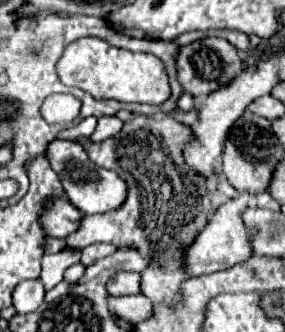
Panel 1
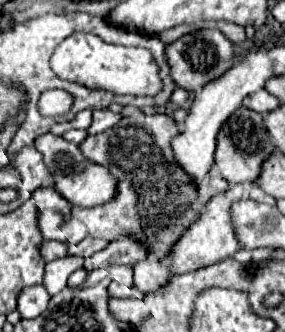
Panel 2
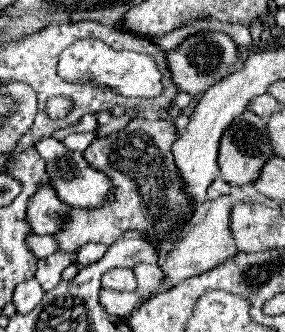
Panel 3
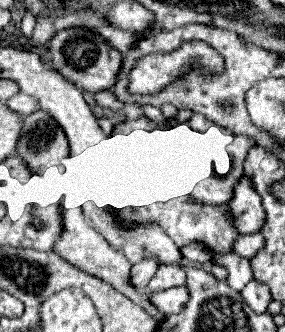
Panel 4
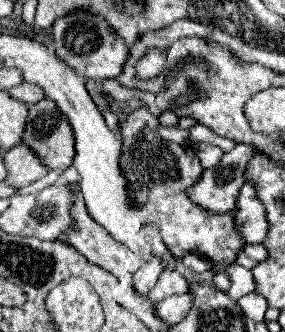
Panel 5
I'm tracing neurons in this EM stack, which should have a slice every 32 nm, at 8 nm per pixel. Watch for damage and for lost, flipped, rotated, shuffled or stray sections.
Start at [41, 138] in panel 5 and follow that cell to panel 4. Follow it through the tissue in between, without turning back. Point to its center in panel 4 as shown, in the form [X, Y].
[43, 144]

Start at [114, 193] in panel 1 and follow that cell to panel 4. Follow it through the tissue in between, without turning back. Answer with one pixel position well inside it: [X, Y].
[213, 183]

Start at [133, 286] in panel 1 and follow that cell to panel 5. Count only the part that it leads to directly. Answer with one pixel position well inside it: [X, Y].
[171, 282]

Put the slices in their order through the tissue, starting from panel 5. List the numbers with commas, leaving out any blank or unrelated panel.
5, 4, 3, 2, 1

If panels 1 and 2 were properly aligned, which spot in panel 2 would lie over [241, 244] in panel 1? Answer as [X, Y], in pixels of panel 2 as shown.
[236, 239]

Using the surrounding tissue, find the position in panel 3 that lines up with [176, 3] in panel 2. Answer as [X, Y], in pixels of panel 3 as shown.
[181, 8]

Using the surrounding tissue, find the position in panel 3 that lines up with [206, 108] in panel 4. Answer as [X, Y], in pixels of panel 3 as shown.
[78, 108]

